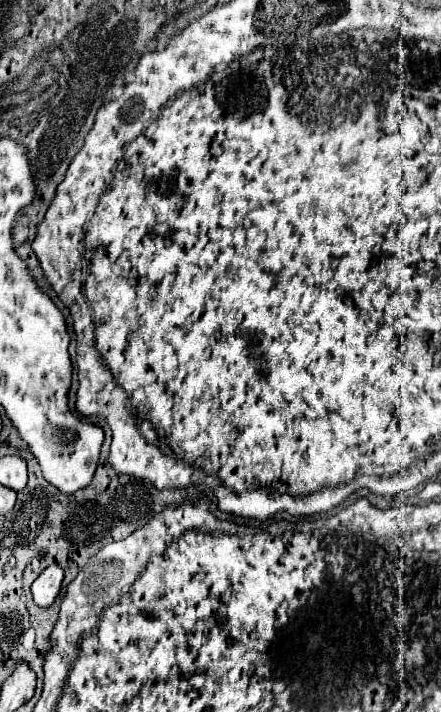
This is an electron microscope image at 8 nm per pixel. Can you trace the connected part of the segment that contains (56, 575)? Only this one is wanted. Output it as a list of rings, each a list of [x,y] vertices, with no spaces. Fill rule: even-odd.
[[[52,564],[48,566],[32,584],[32,598],[38,606],[50,606],[58,592],[60,592],[60,586],[62,586],[62,578],[64,578],[64,572],[58,564]]]

